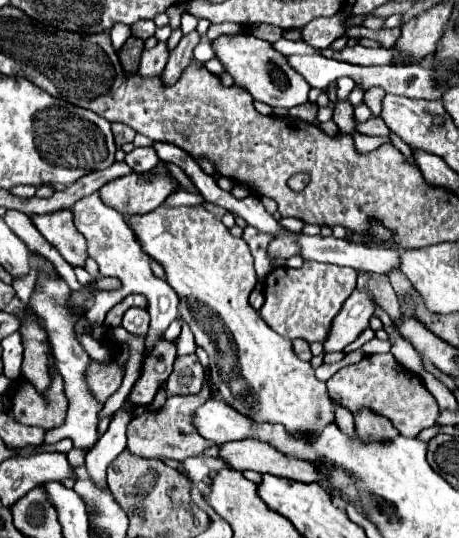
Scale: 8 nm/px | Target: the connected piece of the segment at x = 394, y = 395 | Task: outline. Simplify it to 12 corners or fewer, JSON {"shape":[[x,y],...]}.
{"shape":[[393,354],[337,370],[331,398],[365,406],[409,438],[441,412]]}

